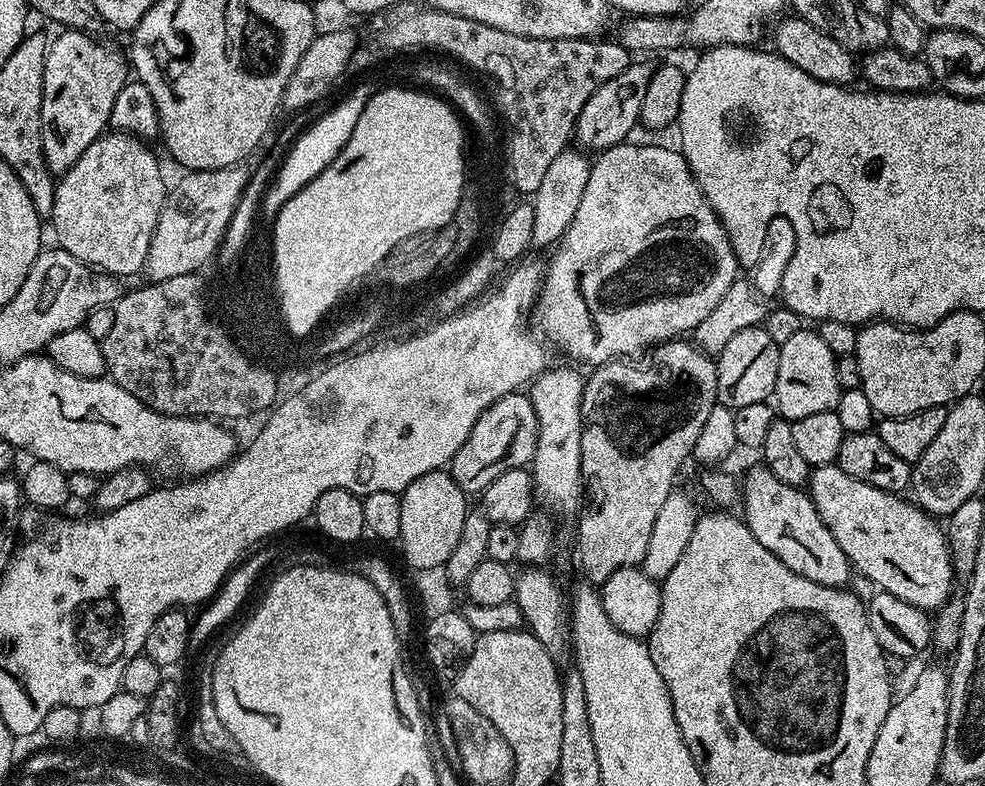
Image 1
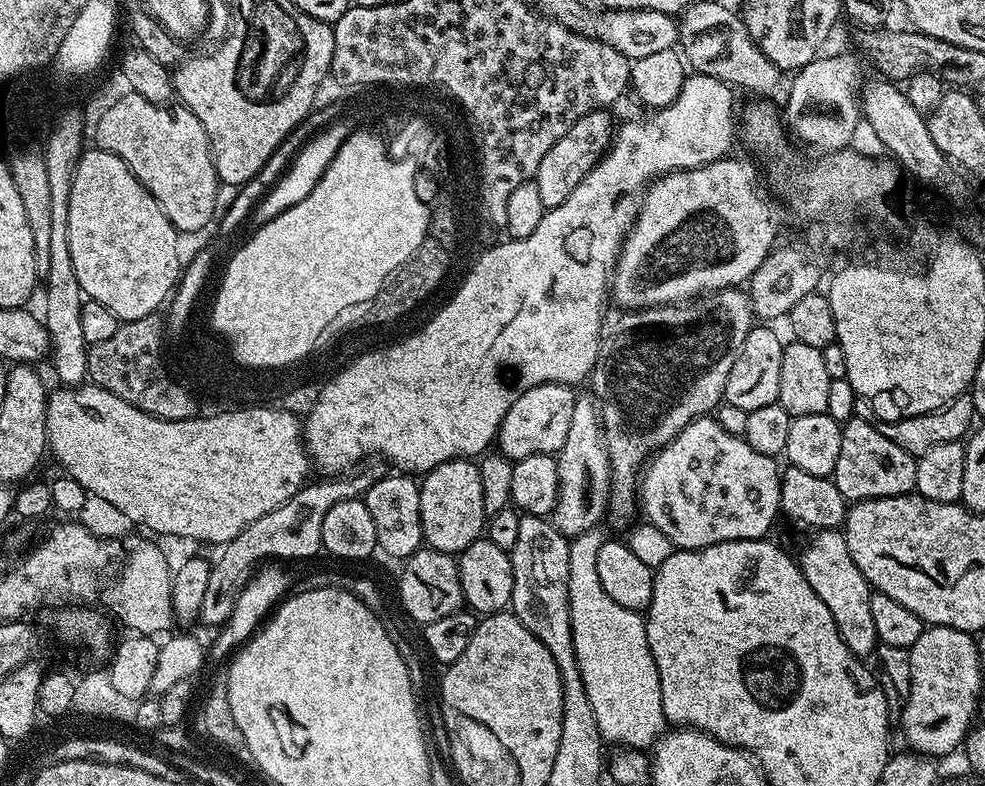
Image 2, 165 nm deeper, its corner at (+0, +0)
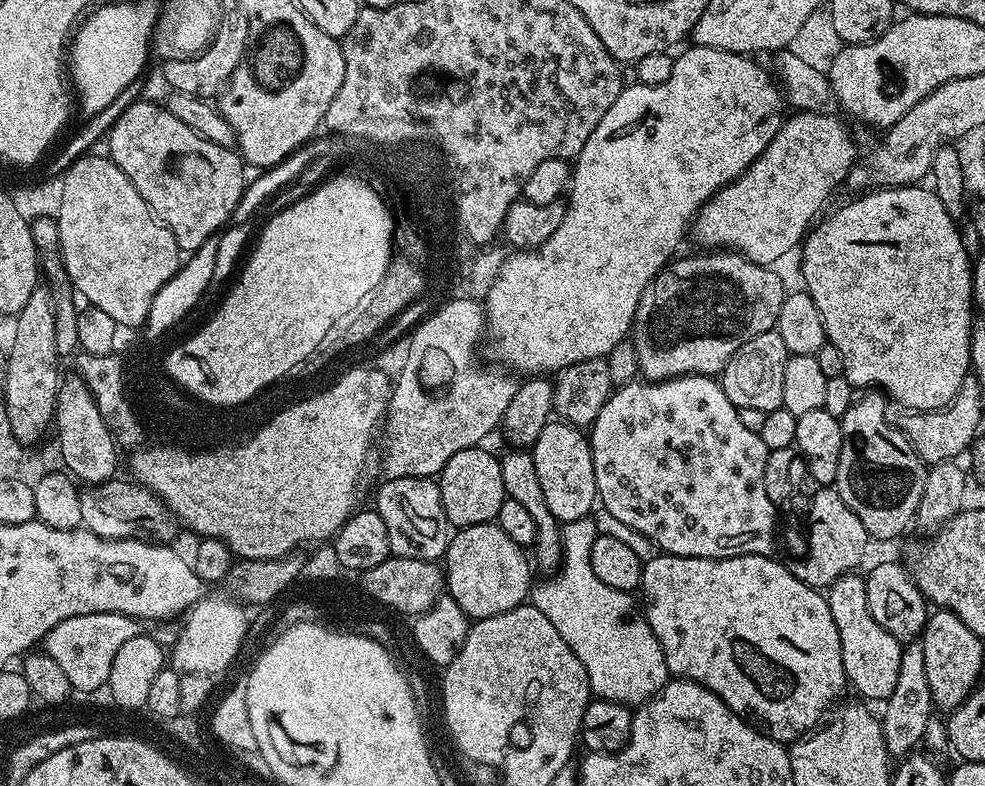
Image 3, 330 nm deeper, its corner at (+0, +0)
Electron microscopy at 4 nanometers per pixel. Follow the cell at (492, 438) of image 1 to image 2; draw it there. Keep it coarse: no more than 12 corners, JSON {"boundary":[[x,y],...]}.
{"boundary":[[526,390],[502,418],[499,455],[515,462],[558,453],[577,393]]}

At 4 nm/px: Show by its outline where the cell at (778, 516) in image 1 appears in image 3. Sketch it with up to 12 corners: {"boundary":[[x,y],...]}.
{"boundary":[[865,577],[826,599],[847,683],[885,702],[898,683],[901,641],[870,614]]}

